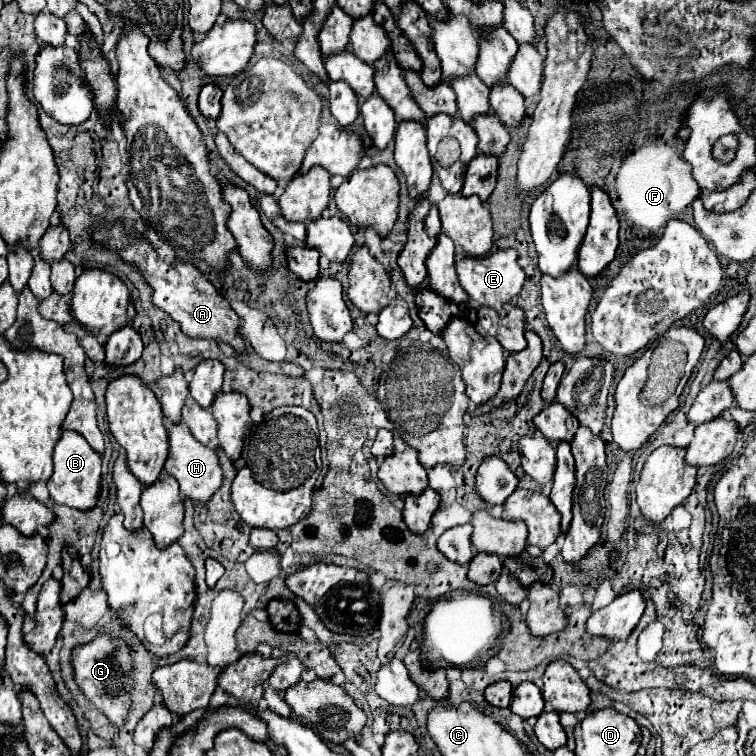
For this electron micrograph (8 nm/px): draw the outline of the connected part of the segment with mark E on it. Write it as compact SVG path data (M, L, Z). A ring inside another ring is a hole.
M508 248L508 250L498 250L498 252L494 252L490 256L484 256L484 258L466 256L466 258L456 262L456 272L458 272L460 284L466 290L466 294L474 300L474 304L494 308L500 316L504 316L504 308L502 306L506 302L510 302L514 296L520 294L520 290L524 286L524 280L526 280L526 274L518 266L516 258L518 258L516 250Z

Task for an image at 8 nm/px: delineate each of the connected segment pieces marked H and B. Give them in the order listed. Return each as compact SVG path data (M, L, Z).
M184 422L170 426L170 456L166 460L164 470L178 480L182 498L192 500L192 502L208 502L222 484L222 468L218 464L216 452L212 448L200 444L188 432L188 426Z
M64 432L54 448L54 474L48 480L50 498L56 504L88 510L96 506L100 492L100 454L90 448L90 444L78 432Z

